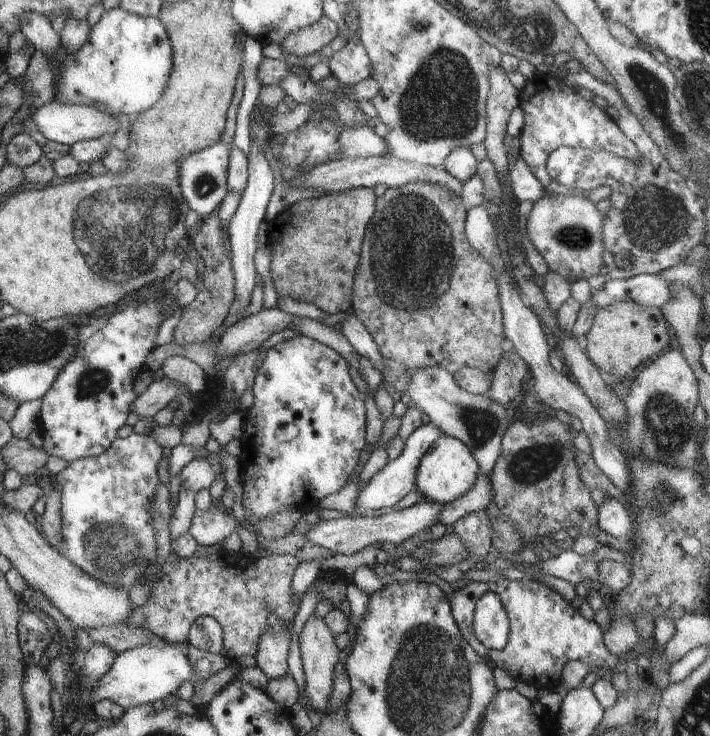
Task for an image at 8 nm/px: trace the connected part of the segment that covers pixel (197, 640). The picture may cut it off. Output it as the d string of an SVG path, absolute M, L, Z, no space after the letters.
M200 617L191 624L186 642L202 652L221 654L223 649L222 629L213 618Z

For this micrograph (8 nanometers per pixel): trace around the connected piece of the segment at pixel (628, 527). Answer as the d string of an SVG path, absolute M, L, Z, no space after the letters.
M607 498L597 508L597 525L600 531L610 537L626 538L631 540L635 536L635 524L631 514L617 500Z

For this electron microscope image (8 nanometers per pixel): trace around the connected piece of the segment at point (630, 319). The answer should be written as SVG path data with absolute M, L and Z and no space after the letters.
M614 301L597 310L591 327L582 339L582 345L593 366L611 376L622 378L667 346L668 329L659 309L630 301Z

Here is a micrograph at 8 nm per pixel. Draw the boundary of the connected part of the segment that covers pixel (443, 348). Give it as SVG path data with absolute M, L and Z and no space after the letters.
M407 182L406 184L387 187L383 196L375 200L375 212L371 216L371 221L365 228L363 242L359 254L359 264L353 279L351 288L351 312L363 324L363 327L371 334L373 342L377 344L377 349L383 358L383 376L387 384L399 393L405 393L407 376L415 368L425 368L425 366L439 366L453 375L461 368L471 368L483 373L490 374L500 360L501 353L506 346L506 341L502 326L502 312L499 306L497 285L495 284L495 270L491 268L489 262L475 252L469 245L464 234L465 216L467 207L462 202L459 194L429 182Z

